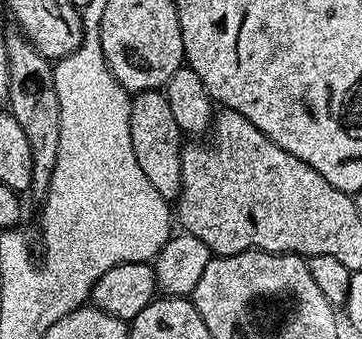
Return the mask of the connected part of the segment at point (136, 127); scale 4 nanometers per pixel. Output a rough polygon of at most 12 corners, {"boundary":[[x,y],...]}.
{"boundary":[[162,89],[132,97],[133,156],[178,199],[185,135]]}

